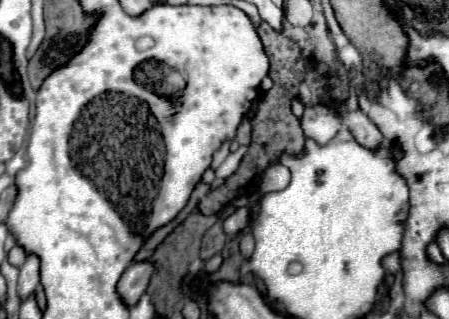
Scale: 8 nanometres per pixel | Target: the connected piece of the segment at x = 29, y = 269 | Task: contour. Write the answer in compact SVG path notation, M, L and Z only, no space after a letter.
M27 256L25 264L19 270L19 286L17 286L19 300L25 302L33 294L37 284L39 284L39 260L37 256Z

